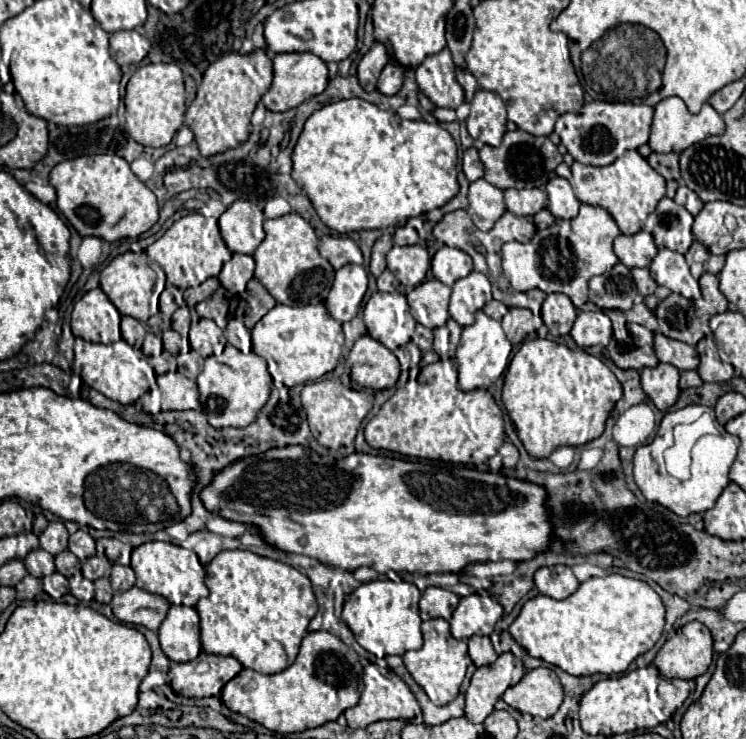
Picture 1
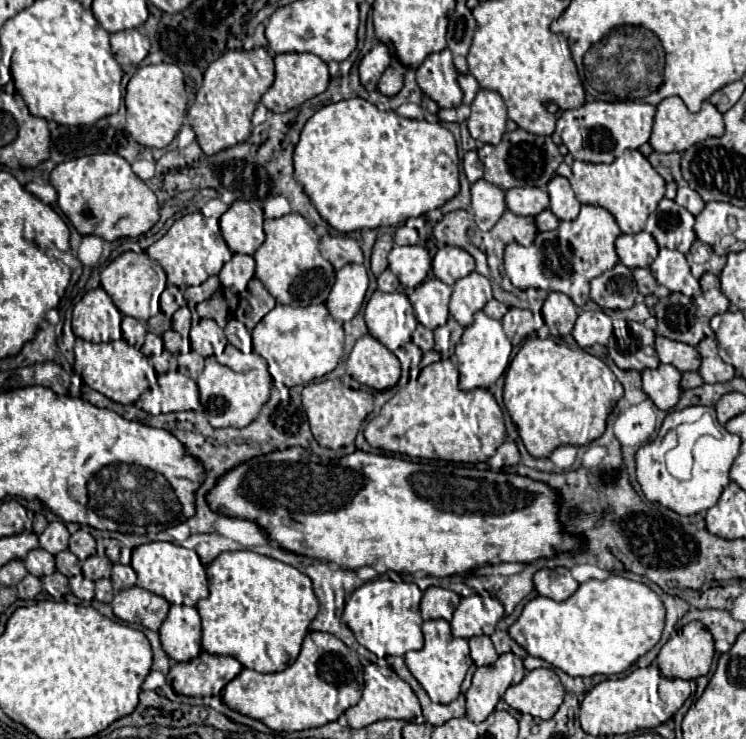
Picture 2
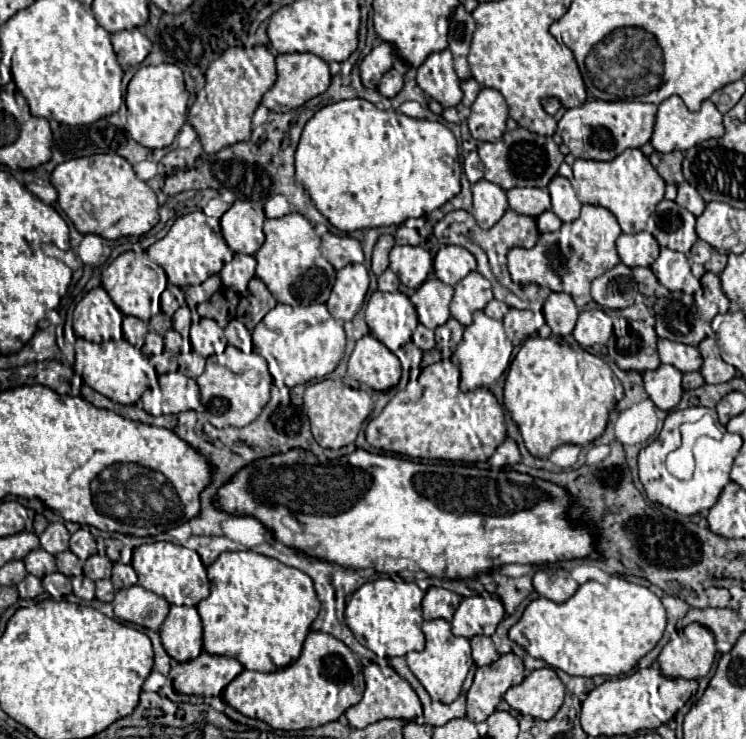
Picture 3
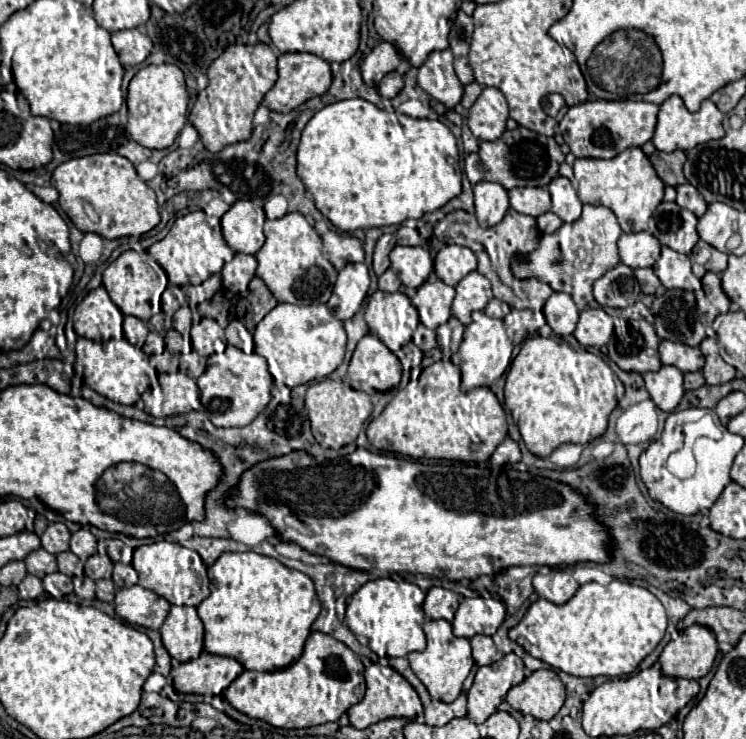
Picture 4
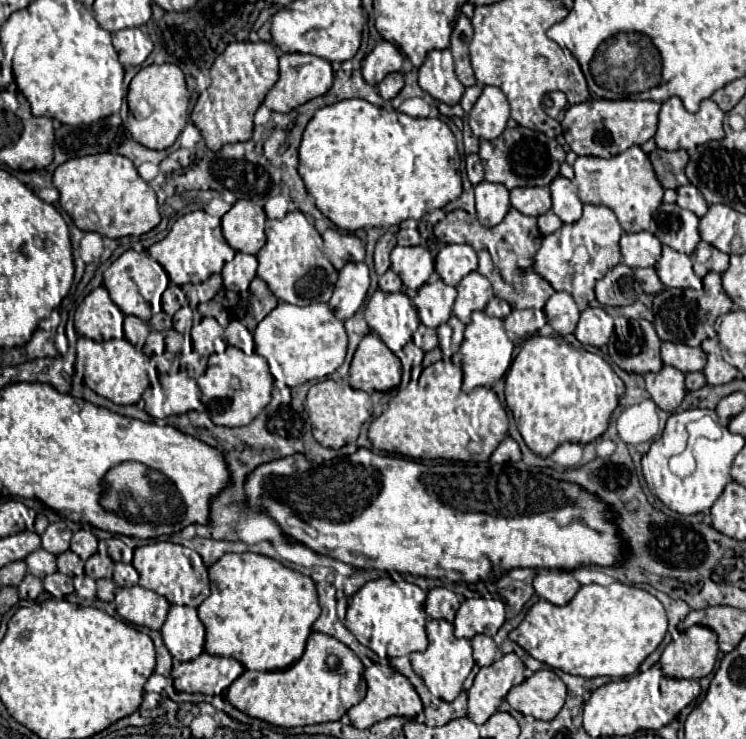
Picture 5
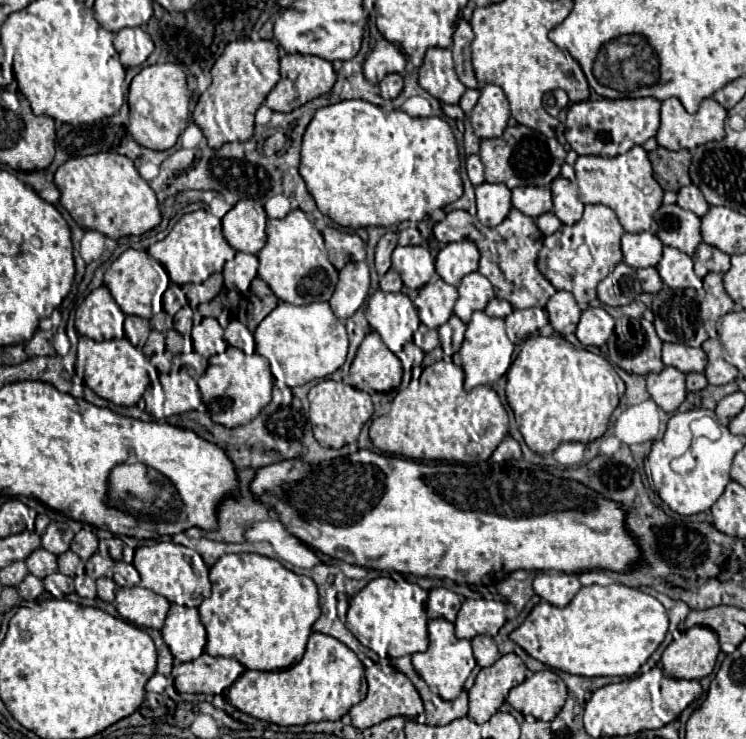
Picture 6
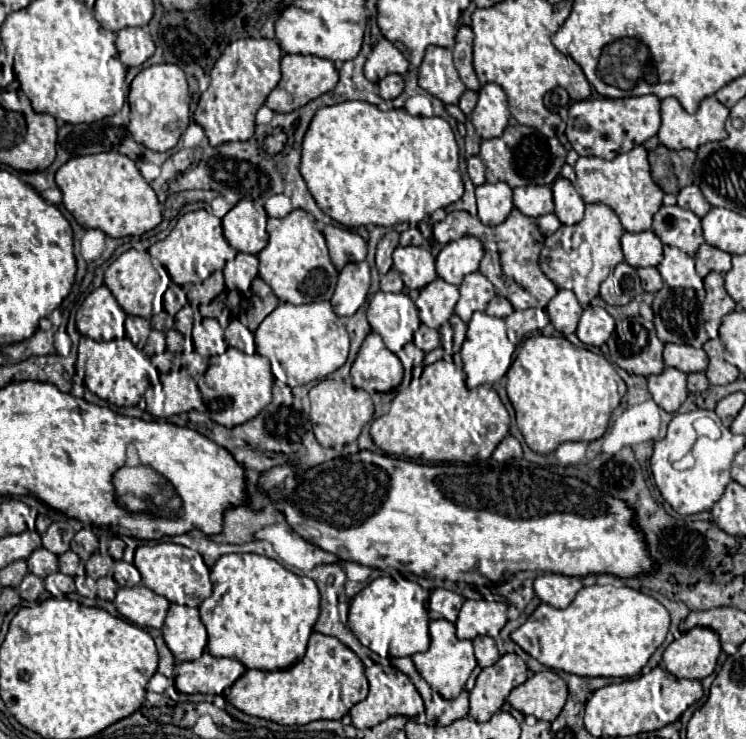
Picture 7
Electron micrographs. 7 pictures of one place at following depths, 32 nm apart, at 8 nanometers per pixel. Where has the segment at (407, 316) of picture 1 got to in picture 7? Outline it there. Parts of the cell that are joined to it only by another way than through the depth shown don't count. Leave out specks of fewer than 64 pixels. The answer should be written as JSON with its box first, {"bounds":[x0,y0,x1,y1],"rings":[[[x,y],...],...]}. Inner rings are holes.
{"bounds":[368,292,420,352],"rings":[[[376,292],[368,302],[368,322],[392,352],[412,342],[412,334],[420,326],[416,304],[402,292]]]}

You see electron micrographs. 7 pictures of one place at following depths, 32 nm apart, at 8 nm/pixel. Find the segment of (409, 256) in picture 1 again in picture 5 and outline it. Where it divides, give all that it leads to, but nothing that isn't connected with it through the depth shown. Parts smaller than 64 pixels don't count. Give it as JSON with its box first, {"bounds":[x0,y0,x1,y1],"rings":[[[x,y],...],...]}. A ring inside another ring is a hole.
{"bounds":[390,246,434,290],"rings":[[[396,246],[390,254],[390,260],[392,270],[402,276],[406,288],[418,290],[428,282],[434,272],[432,254],[422,246]]]}

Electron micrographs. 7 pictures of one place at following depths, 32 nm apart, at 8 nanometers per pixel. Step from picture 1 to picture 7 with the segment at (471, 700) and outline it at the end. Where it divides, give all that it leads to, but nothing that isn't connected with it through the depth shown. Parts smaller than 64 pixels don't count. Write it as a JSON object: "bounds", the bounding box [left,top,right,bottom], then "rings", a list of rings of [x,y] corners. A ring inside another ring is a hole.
{"bounds":[470,654,528,722],"rings":[[[504,654],[494,666],[484,668],[478,678],[476,678],[476,686],[470,690],[470,718],[474,718],[476,722],[488,722],[506,702],[510,690],[524,683],[528,678],[528,668],[526,663],[516,656],[516,654]]]}

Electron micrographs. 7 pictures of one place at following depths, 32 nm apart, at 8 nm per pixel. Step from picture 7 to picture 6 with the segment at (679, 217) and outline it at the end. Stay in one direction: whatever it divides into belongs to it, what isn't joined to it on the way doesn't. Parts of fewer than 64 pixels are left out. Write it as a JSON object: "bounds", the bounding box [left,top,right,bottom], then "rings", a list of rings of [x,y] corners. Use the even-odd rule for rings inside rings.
{"bounds":[650,204,702,256],"rings":[[[678,204],[660,206],[654,214],[650,230],[662,240],[662,244],[678,248],[688,256],[694,256],[698,244],[702,242],[700,218],[694,212],[680,208]]]}

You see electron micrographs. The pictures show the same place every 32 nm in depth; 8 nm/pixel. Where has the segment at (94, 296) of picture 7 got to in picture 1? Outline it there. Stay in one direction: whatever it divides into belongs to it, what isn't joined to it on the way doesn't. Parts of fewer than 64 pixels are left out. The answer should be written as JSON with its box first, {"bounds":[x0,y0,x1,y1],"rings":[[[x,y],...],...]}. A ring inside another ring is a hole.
{"bounds":[72,288,122,342],"rings":[[[102,288],[86,292],[72,310],[72,334],[88,342],[120,340],[122,314],[110,302]]]}

